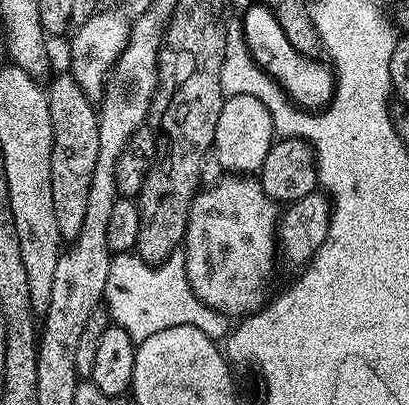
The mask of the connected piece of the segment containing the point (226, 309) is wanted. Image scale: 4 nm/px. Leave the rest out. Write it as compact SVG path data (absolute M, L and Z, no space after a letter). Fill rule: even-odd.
M224 176L220 181L201 189L192 199L192 205L188 208L188 227L184 233L182 253L184 256L184 267L188 277L188 289L204 306L209 306L225 316L247 316L256 313L265 305L264 293L268 290L268 281L272 278L272 269L278 263L278 243L276 241L276 227L278 225L278 206L270 196L266 196L264 189L260 187L259 181L252 176Z

